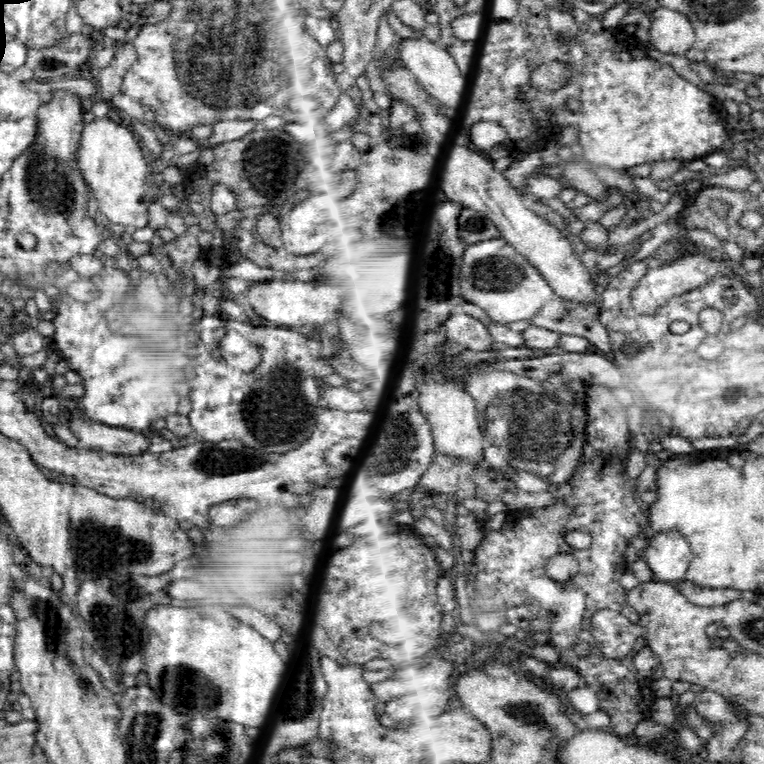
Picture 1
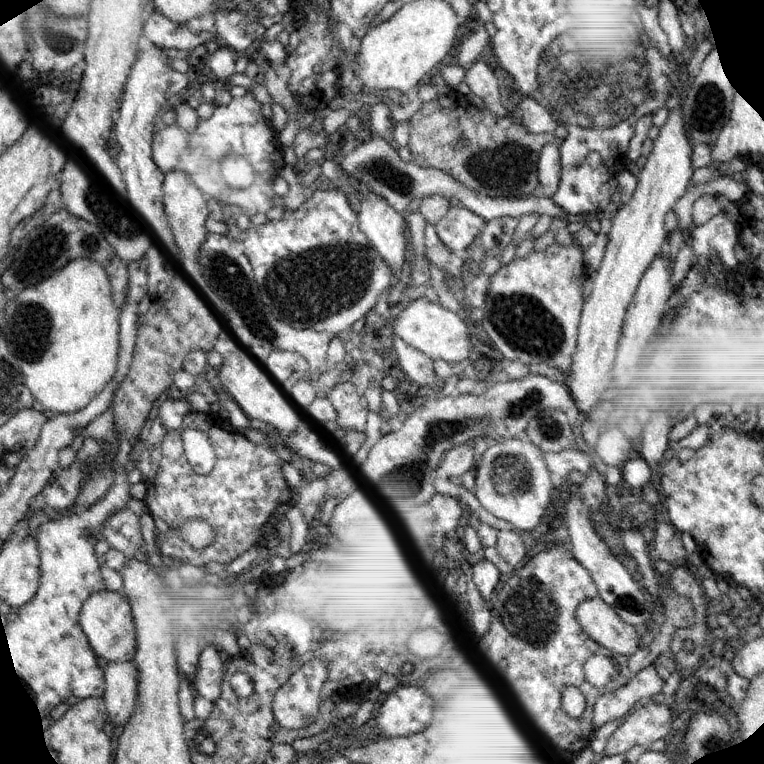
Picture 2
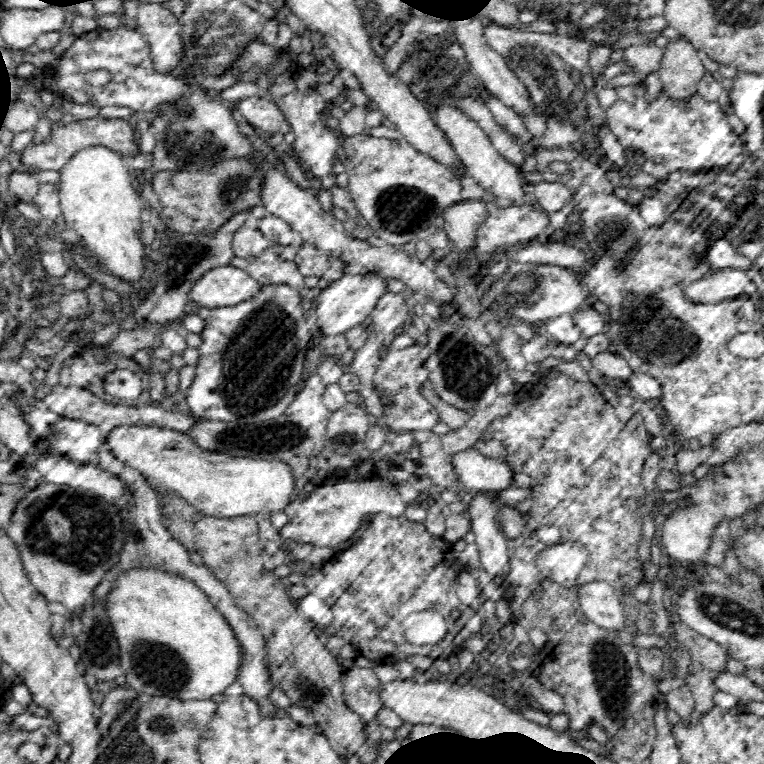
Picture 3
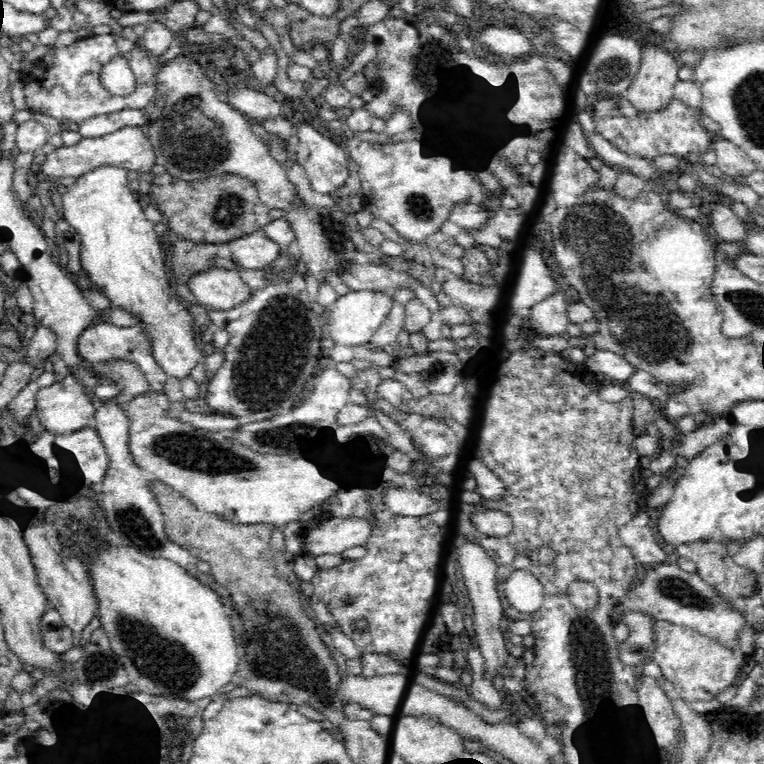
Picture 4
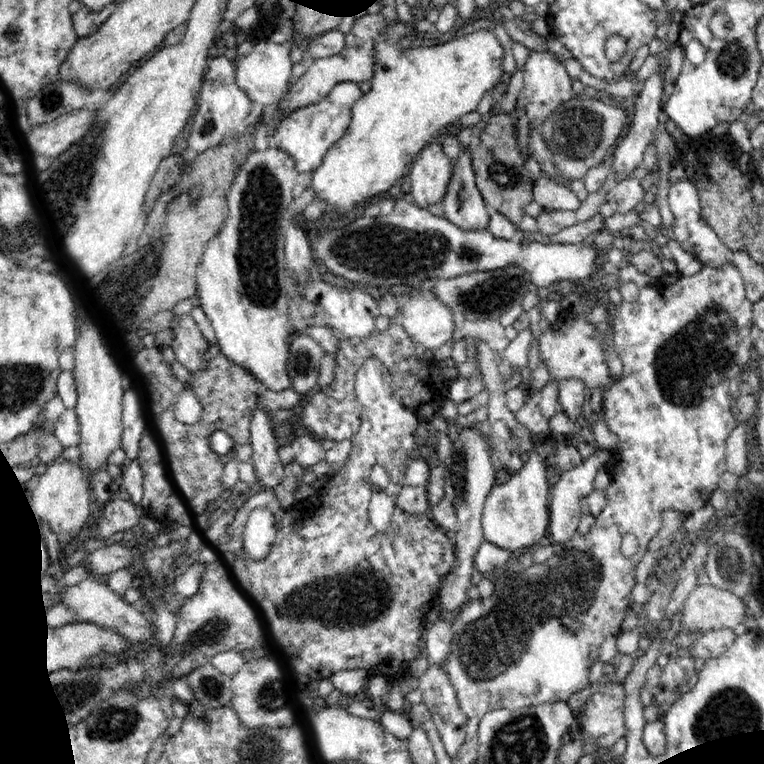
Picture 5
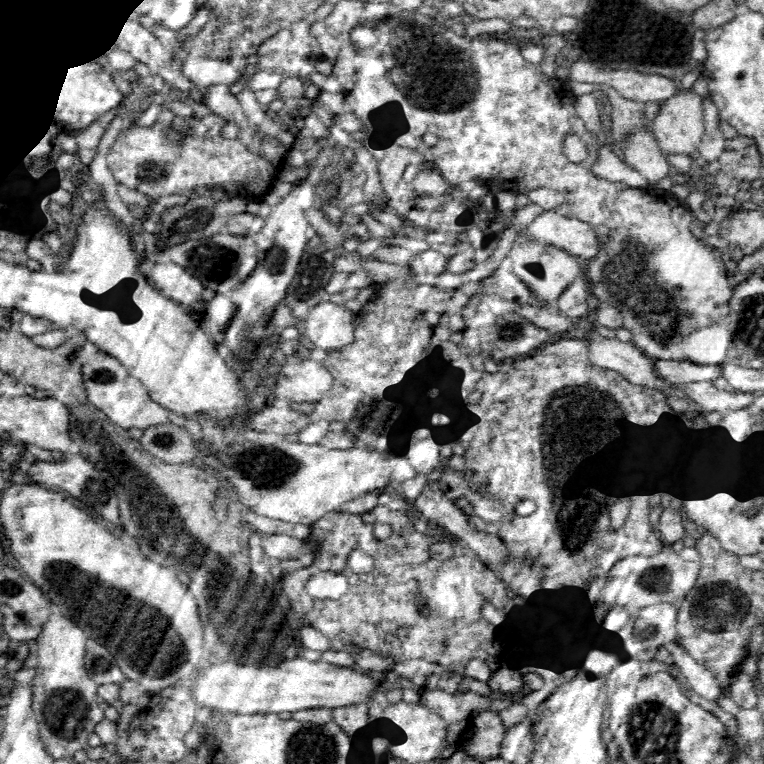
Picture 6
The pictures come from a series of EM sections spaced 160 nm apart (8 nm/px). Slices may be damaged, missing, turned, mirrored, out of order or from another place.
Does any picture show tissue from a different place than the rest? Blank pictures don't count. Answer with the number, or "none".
none

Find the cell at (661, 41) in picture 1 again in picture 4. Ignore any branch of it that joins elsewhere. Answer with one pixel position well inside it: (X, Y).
(652, 91)

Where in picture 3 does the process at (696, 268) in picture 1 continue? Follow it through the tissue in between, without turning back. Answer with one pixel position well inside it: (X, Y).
(722, 285)

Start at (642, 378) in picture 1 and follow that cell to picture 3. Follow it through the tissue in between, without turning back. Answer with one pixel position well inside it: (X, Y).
(642, 269)

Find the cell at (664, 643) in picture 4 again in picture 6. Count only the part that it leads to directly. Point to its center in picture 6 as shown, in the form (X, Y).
(716, 617)

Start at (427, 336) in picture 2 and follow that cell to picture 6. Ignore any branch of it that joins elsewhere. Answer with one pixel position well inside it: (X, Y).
(330, 325)

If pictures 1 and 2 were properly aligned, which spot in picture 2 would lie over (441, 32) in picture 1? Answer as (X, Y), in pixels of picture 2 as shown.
(699, 250)

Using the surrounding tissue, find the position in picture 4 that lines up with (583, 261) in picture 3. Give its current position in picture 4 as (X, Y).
(563, 255)

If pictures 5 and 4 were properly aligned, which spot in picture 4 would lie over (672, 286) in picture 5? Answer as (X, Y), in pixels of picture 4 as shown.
(362, 78)

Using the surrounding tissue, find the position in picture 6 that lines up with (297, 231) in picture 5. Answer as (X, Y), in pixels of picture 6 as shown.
(213, 417)

